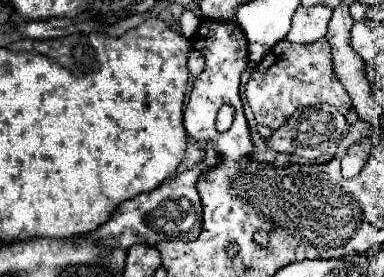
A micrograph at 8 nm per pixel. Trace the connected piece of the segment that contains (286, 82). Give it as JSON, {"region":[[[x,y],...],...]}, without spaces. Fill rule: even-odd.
{"region":[[[326,37],[314,41],[312,45],[296,45],[290,41],[280,41],[268,51],[268,57],[260,61],[246,83],[246,99],[254,111],[258,125],[278,129],[282,127],[296,109],[308,105],[328,103],[348,115],[352,111],[352,101],[340,79],[336,77],[332,63],[332,45]]]}

